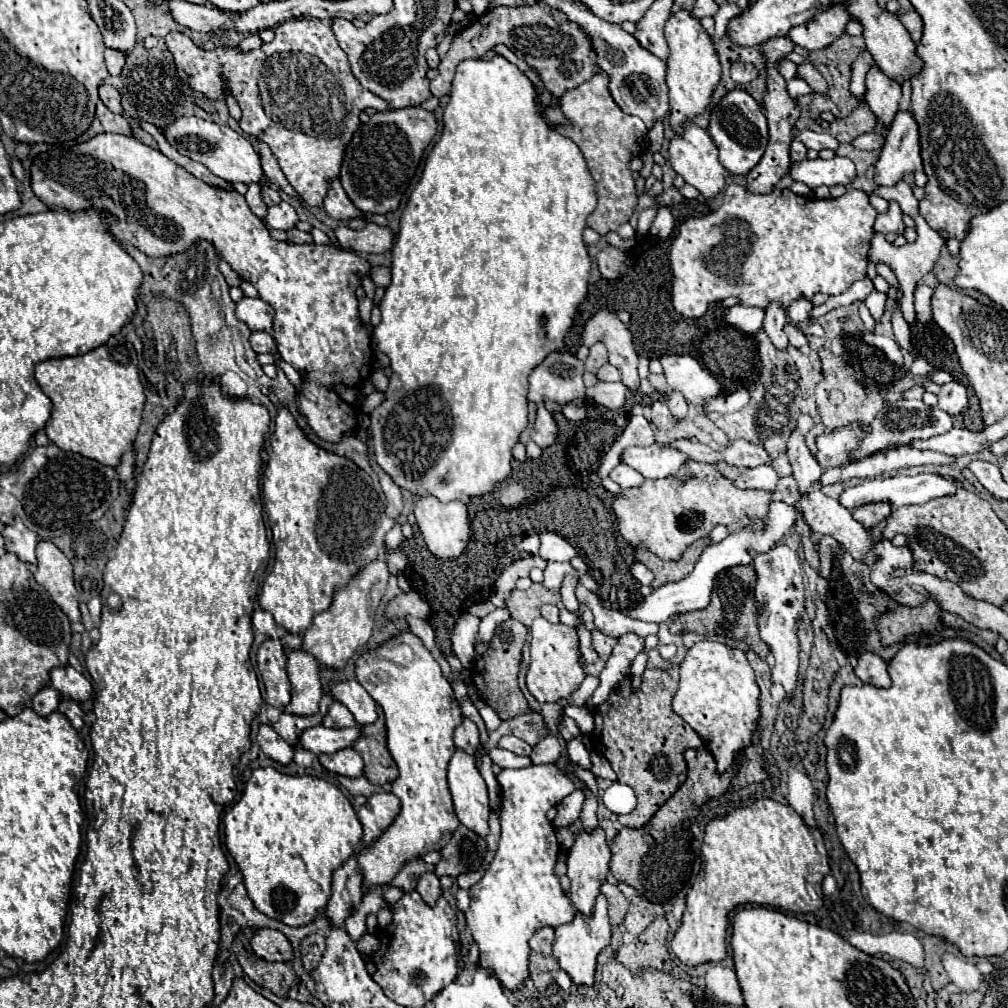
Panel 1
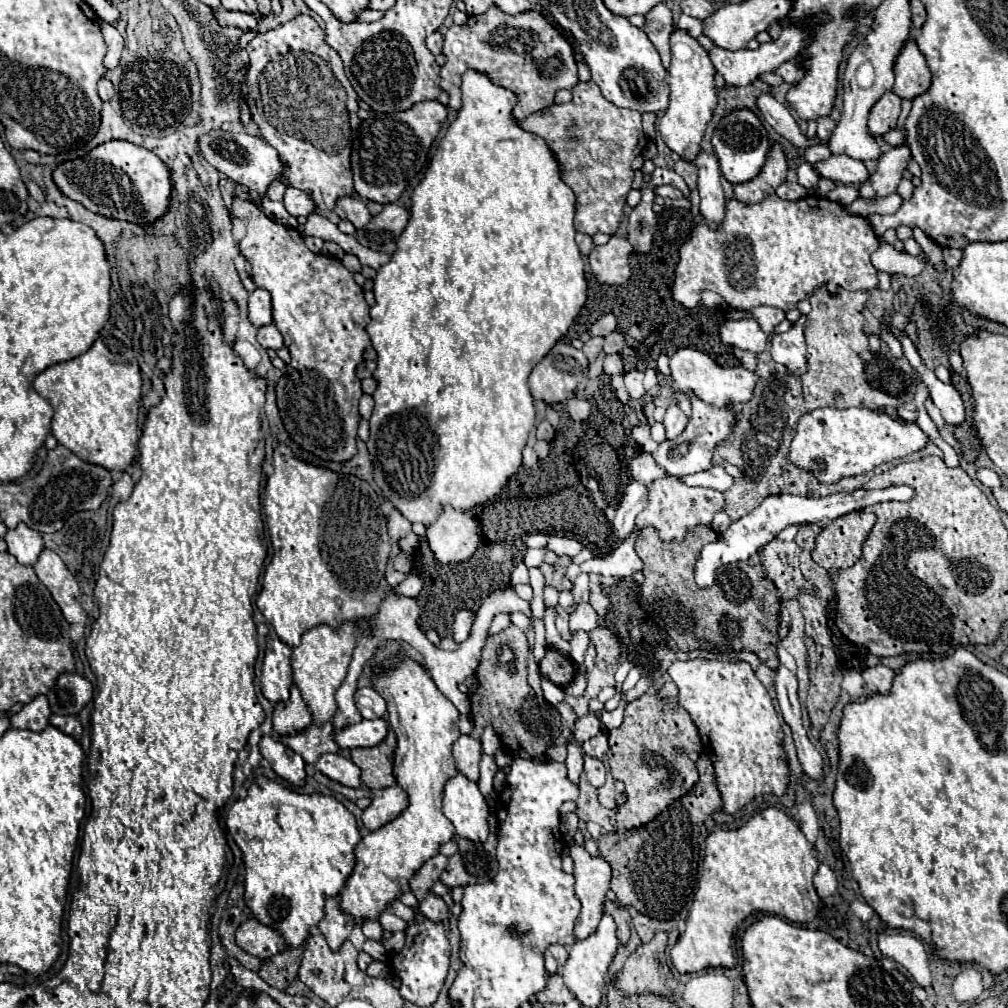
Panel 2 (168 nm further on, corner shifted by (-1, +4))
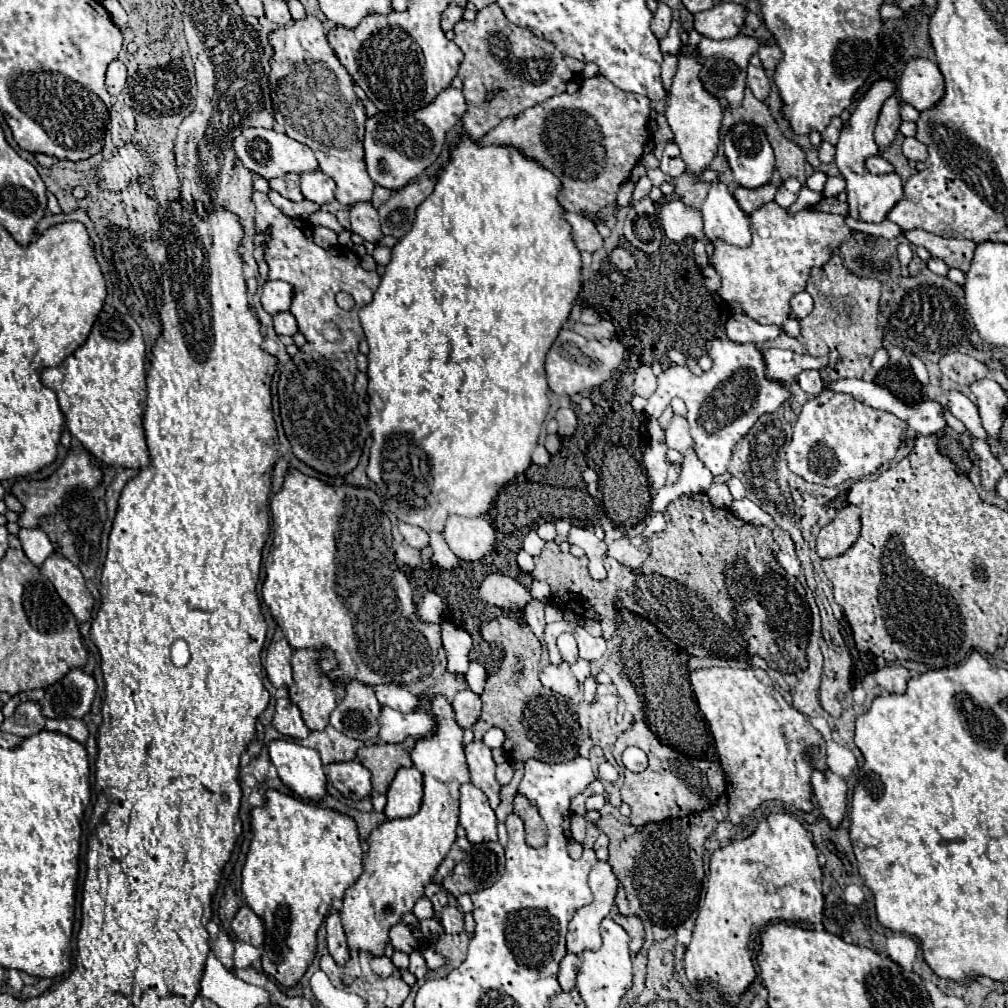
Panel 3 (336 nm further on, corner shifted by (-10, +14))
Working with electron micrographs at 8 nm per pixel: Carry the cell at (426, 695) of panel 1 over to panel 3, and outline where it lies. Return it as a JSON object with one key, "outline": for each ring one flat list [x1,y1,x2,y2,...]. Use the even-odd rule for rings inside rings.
{"outline":[[443,694,433,698,421,696,419,700,417,712,427,712,435,720,435,732,419,738,411,750,413,766,423,774,425,796,421,810,409,818,387,820,369,834,365,872,343,898,341,920,349,948,367,950,373,956,383,954,383,946,389,942,389,928,399,924,405,912,411,912,413,904,423,896,423,886,431,882,439,862,455,842,455,830,459,826,459,786,469,782,463,754,463,728,455,718,453,704]]}

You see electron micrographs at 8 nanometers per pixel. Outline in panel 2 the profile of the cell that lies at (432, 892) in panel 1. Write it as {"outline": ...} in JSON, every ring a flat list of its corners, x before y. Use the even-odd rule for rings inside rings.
{"outline":[[430,894,426,900,422,900,418,910,432,922,442,922,448,918,448,908,446,908,444,900,440,896,434,896,434,894]]}

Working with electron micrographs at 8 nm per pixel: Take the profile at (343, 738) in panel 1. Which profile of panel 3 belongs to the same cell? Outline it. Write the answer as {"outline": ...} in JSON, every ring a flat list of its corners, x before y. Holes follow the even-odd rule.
{"outline":[[383,708,377,722,379,722,381,742,403,742,407,736,417,740,417,738,429,736,435,728,435,722,429,714,423,714,423,712,403,714,393,708]]}

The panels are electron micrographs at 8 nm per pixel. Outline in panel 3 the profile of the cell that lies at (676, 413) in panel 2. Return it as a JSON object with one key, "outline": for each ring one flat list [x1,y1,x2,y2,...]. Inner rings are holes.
{"outline":[[675,414,669,428,665,430,667,434,667,446,669,448,675,448,679,452,685,452,693,446,693,440,689,436,689,426,687,426,687,418,685,416,679,416]]}

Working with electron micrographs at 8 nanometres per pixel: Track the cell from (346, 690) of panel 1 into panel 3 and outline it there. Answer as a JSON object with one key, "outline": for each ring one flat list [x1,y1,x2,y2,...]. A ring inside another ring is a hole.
{"outline":[[377,684,377,686,373,686,373,690,375,690,375,696,377,696,381,706,389,706,389,708,395,708,399,712,413,712,419,706,419,698,409,694,403,686]]}

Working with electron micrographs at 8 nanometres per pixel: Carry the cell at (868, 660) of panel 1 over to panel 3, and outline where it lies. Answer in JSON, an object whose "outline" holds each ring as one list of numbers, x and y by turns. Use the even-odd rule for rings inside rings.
{"outline":[[883,666,873,674,875,682,885,688,887,692,895,692,895,694,903,694,907,688,907,680,909,680,909,670,903,666]]}

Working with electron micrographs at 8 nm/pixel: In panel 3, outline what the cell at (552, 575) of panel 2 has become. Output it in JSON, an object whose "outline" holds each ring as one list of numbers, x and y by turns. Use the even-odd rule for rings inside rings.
{"outline":[[689,494,689,496,679,496,677,500,673,500,667,508,665,508,665,516,667,516,667,526,663,532,659,534,653,534,651,536,651,556,643,562,643,566,639,570,629,570,629,568,623,568,623,566,615,566,615,568,607,568,607,578,605,580,593,580,587,572,587,562,585,558,575,558,571,552,561,552,557,548,557,544,553,542,547,542,541,556,535,558,535,570,531,572,533,578,537,580,545,580,549,586,551,586,551,592,553,592,553,602,561,608,567,608,567,610,573,610,575,614,583,616,583,618,593,618,593,620,599,620,599,616,607,616,605,612,605,596,615,596,623,602,625,608,629,608,631,612,651,620,669,640,673,640,677,646,685,648,689,654,693,656,713,656,713,658,735,658,735,660,743,660,743,656,761,656,767,660,767,664,779,672,795,672,797,668,807,668,807,660,805,660,805,646,809,642,809,634,811,634,811,610,809,610,809,604,805,600,805,588,801,584,797,584,795,580,789,580,785,570,779,566,777,562,777,552,779,552,779,544,773,540,773,534,767,526,755,526,743,520,733,516,731,510,725,510,725,508,715,508,711,506,707,494]]}

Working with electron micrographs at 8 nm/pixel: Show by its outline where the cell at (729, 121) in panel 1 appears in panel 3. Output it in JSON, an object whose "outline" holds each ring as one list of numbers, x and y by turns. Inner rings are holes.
{"outline":[[737,122,725,134,723,148,737,184,759,188,771,180,775,158,763,128,749,122]]}

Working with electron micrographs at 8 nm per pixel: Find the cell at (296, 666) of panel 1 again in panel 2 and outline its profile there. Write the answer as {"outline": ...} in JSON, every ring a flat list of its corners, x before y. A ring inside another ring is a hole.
{"outline":[[296,686,290,688,290,698,286,702,274,704,274,716,272,716,272,726,280,736,288,734,298,734,306,730,312,724,310,712,298,692]]}

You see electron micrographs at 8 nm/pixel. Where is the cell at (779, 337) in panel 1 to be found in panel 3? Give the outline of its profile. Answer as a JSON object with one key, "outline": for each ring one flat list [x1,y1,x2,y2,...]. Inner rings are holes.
{"outline":[[805,370,805,372,801,372,801,374,797,376,797,380,799,380,799,386,801,386,805,392,813,394,813,396,817,396,817,394,823,392,823,382,821,382,819,370]]}

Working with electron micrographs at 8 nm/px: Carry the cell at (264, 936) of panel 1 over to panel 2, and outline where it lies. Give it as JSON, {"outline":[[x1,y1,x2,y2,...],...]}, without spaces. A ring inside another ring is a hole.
{"outline":[[250,918,246,922,242,922,236,930,236,944,256,956,256,958,272,958,278,952,284,950,284,942,282,936,274,930,270,930,268,926,262,926,258,920]]}

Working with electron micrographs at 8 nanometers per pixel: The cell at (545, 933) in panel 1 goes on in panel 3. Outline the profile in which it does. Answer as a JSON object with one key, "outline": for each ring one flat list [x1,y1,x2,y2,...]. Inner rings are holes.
{"outline":[[567,952,565,958,559,962,559,984,563,990,571,990,575,986,575,976,581,968,581,958,575,952]]}

